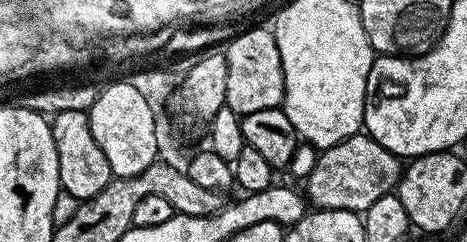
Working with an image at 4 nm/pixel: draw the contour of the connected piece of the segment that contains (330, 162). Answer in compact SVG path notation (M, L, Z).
M367 133L347 137L339 145L324 148L316 156L308 179L304 180L303 191L314 208L323 211L356 211L363 213L379 197L390 194L401 180L403 163L398 156L391 154L379 141Z

